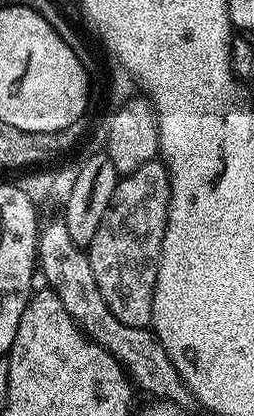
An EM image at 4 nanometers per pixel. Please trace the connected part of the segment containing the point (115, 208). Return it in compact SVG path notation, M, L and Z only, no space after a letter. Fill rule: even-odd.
M162 160L141 163L137 171L120 176L109 207L85 252L109 311L129 327L148 328L153 315L153 291L161 259L161 239L171 202L171 177Z

